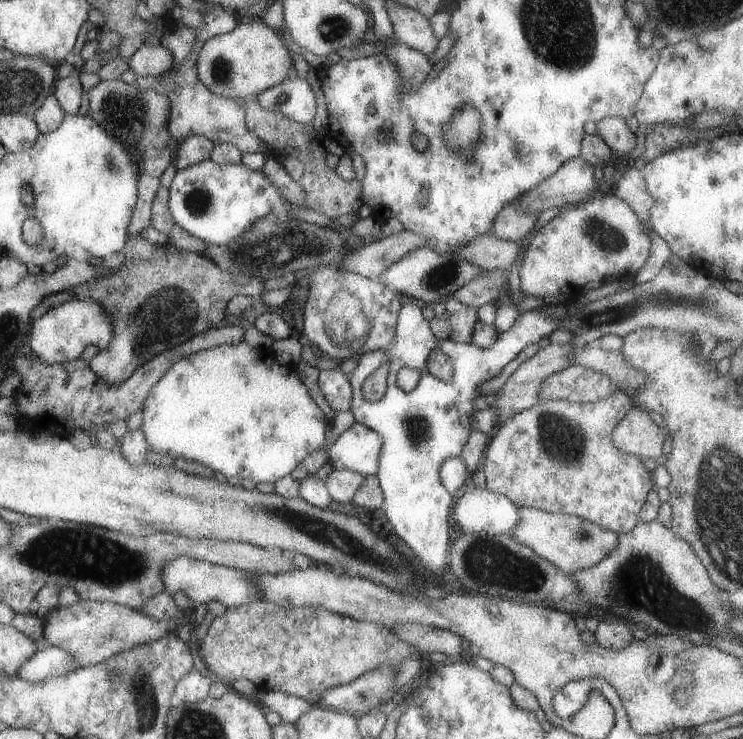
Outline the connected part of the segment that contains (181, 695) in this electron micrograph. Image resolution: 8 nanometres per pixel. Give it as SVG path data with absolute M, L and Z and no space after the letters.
M195 668L180 679L175 686L171 704L174 707L183 704L197 703L208 696L210 684L215 680L211 673L200 674Z

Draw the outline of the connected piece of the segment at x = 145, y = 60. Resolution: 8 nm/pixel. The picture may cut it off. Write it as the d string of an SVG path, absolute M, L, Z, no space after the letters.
M144 43L129 58L129 69L138 78L153 78L164 75L172 68L174 56L161 43L151 45Z

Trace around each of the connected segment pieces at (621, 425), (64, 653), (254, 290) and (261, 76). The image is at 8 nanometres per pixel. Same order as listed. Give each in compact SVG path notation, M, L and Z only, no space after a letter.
M634 405L618 421L611 437L614 446L626 454L657 459L663 454L665 434L665 428L654 423L646 409Z
M47 644L46 648L36 651L17 672L17 676L31 683L37 683L49 676L62 676L75 671L78 668L75 658L67 650Z
M141 234L129 235L122 251L125 254L124 265L70 290L80 300L100 303L113 320L113 342L104 351L98 351L89 362L89 367L109 388L124 383L136 368L158 352L186 342L212 327L221 326L227 302L233 296L250 295L257 300L266 282L256 277L249 280L240 278L234 282L230 280L229 272L202 255L174 246L152 245Z
M249 18L234 30L207 40L197 58L197 75L208 90L221 97L245 99L280 84L293 70L286 36L268 28L259 18Z

